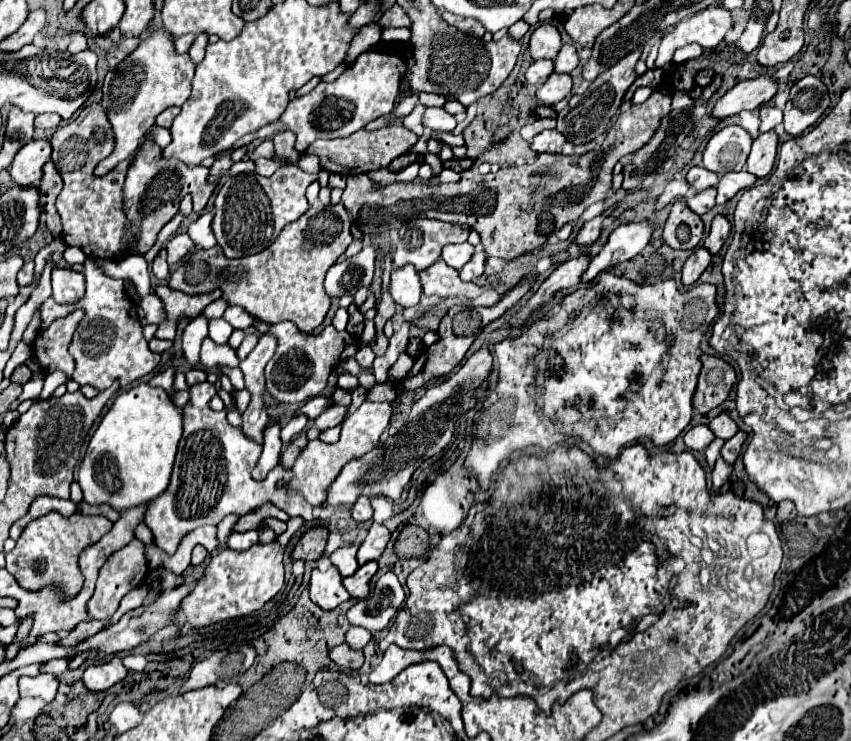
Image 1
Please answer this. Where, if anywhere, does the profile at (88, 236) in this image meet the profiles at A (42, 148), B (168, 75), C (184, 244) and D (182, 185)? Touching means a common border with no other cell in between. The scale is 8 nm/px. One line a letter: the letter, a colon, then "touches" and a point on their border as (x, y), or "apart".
A: touches (52, 149)
B: touches (111, 150)
C: apart
D: touches (124, 211)

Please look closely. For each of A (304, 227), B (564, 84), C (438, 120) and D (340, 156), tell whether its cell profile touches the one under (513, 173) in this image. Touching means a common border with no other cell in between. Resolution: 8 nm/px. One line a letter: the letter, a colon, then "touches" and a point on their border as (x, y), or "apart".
A: touches (347, 211)
B: apart
C: apart
D: touches (356, 174)

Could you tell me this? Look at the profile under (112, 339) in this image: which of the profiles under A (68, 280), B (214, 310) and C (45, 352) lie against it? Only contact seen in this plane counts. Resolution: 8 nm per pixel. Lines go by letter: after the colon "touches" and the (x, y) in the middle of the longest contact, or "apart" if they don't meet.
A: touches (75, 302)
B: apart
C: touches (73, 334)

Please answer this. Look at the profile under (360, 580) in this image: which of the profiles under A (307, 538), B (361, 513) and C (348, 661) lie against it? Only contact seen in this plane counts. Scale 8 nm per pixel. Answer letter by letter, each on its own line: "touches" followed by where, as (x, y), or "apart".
A: apart
B: apart
C: apart

